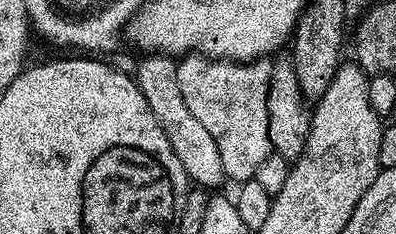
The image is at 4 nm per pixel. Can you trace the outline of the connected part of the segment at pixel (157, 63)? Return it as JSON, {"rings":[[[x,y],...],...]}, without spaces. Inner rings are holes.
{"rings":[[[157,53],[147,54],[142,59],[136,67],[136,73],[134,72],[135,83],[142,91],[142,96],[148,101],[149,108],[152,109],[160,129],[164,129],[180,165],[186,170],[187,180],[202,189],[221,188],[218,186],[227,176],[224,165],[221,164],[220,151],[212,135],[196,121],[195,117],[192,117],[191,111],[184,102],[176,79],[177,62],[171,56]]]}

